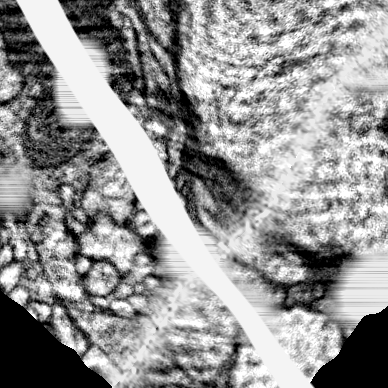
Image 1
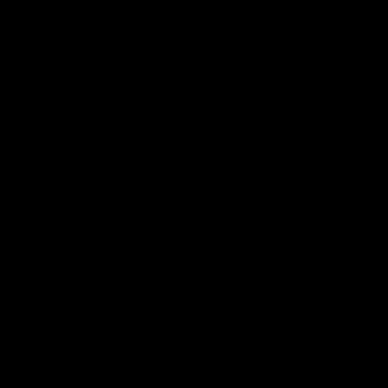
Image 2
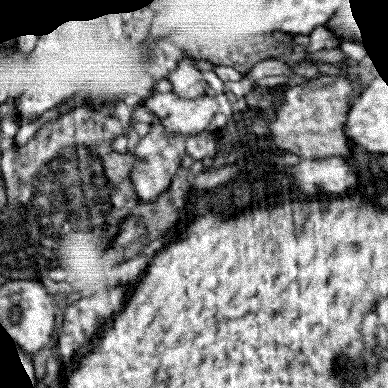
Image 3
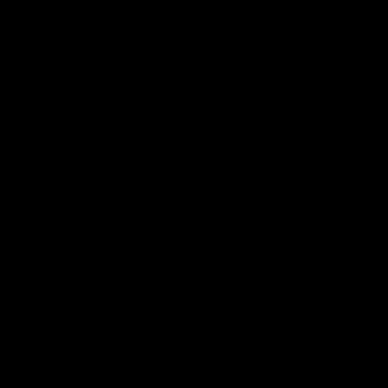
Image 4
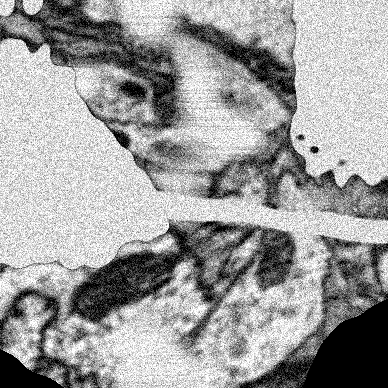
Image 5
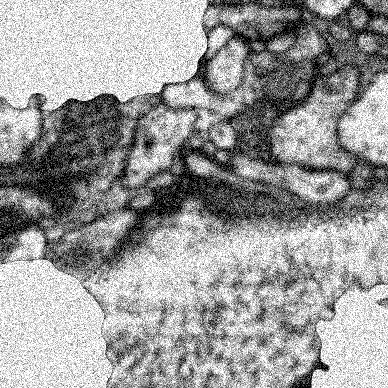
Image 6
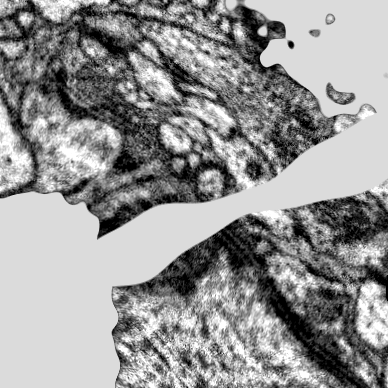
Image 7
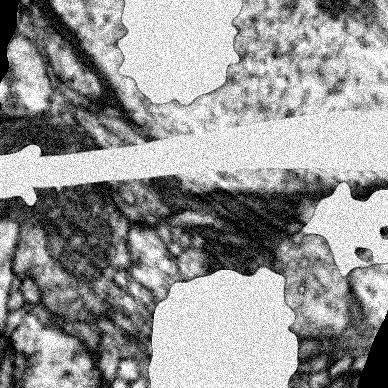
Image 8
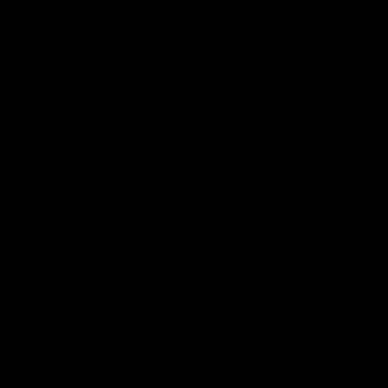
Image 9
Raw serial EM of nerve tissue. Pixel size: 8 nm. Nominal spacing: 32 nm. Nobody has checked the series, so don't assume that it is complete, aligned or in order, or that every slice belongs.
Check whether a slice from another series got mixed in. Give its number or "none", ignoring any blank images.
5

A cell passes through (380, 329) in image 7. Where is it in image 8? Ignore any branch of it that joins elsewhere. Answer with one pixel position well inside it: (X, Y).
(21, 86)

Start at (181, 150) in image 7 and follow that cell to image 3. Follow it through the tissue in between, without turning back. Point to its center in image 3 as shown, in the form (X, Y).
(196, 147)

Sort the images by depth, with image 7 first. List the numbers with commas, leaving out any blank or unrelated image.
7, 6, 1, 3, 8

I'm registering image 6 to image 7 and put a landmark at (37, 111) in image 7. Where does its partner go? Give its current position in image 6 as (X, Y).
(337, 91)

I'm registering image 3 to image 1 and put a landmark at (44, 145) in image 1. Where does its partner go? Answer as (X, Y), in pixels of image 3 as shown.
(72, 166)

